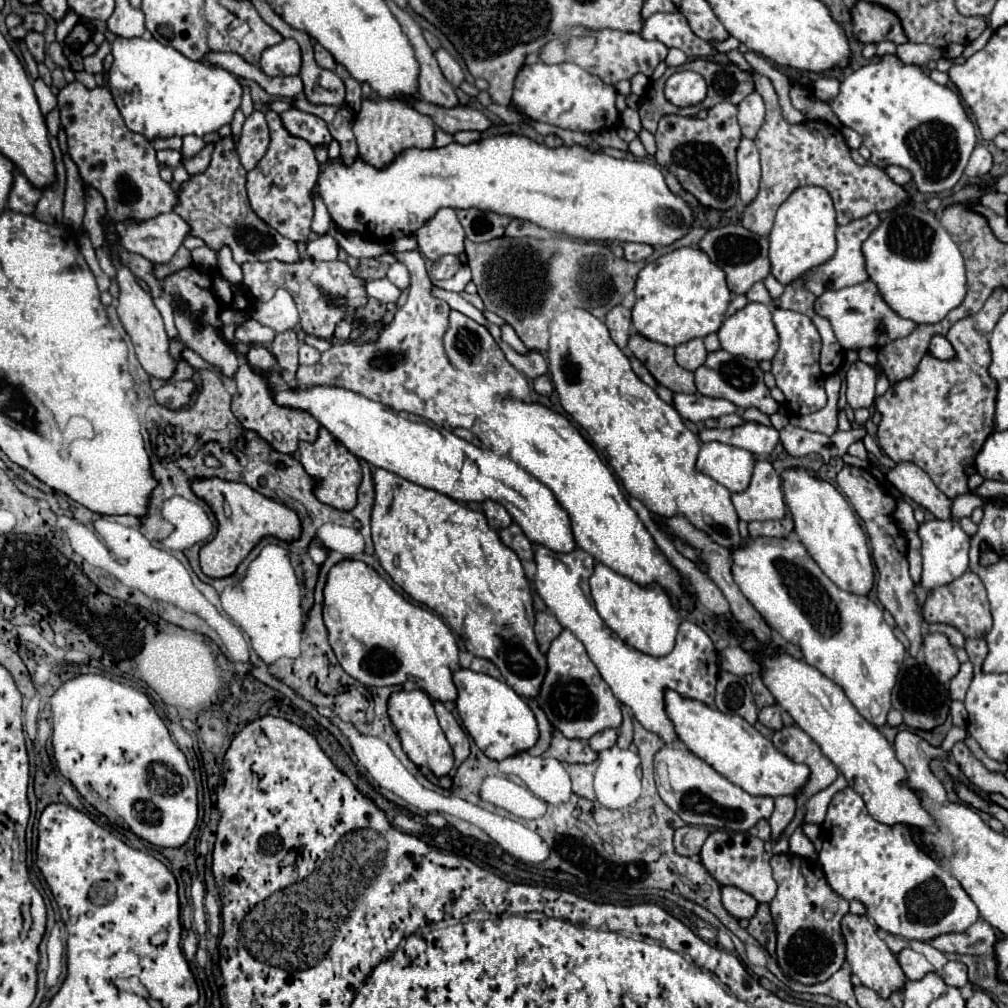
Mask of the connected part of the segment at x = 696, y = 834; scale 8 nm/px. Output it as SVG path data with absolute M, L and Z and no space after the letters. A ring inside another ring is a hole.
M682 826L674 832L674 848L680 856L694 856L700 852L708 832L698 826Z

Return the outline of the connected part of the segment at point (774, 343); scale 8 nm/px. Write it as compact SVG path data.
M750 302L742 310L738 310L734 316L726 318L722 328L718 330L720 344L726 352L732 352L734 356L748 356L750 360L772 360L778 352L778 334L772 322L772 312L766 304Z

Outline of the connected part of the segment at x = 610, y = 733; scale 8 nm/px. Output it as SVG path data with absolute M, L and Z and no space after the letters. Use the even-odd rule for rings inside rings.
M608 728L608 730L602 730L602 732L594 734L594 736L588 740L588 744L590 744L590 748L592 748L594 752L602 752L602 750L606 750L606 748L612 748L612 746L616 744L616 738L618 738L618 732L616 732L614 728Z

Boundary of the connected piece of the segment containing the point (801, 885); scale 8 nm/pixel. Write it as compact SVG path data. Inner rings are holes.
M786 852L772 856L770 864L774 880L778 884L778 892L770 902L778 932L778 966L788 978L802 984L824 982L846 960L840 920L844 914L848 914L848 902L828 886L824 872L816 860Z

